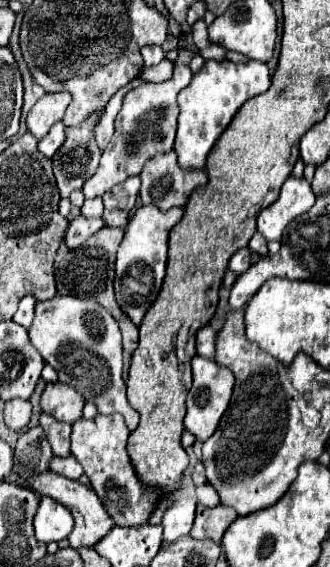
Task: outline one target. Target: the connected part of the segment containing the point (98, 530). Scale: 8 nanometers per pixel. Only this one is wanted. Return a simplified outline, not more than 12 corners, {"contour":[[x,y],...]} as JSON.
{"contour":[[44,472],[32,488],[74,514],[70,546],[94,546],[114,520],[96,492]]}

